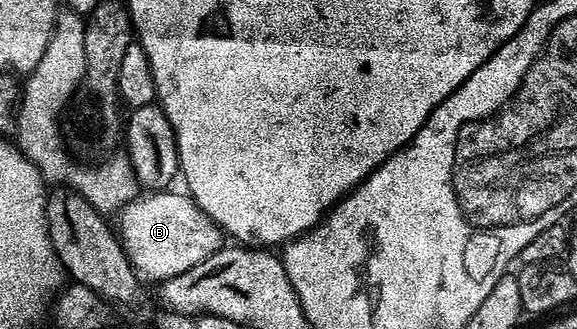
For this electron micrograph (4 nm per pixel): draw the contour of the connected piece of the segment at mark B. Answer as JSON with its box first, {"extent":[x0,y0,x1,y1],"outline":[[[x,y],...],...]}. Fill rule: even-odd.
{"extent":[115,192,223,284],"outline":[[[149,192],[144,195],[146,198],[138,196],[122,206],[116,215],[115,233],[121,239],[121,246],[129,257],[129,263],[142,279],[154,278],[154,283],[157,284],[166,282],[171,276],[179,276],[179,272],[187,272],[187,268],[195,268],[195,264],[203,264],[207,256],[223,246],[221,227],[215,225],[211,216],[207,216],[207,212],[203,212],[203,208],[199,208],[199,204],[195,204],[188,193],[173,193]]]}

